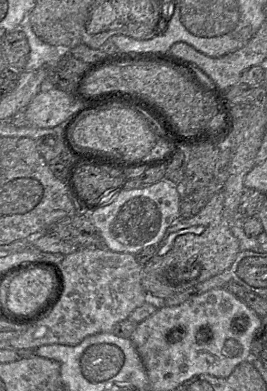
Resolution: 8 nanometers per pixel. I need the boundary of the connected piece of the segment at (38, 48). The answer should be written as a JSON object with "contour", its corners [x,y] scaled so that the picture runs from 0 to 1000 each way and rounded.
{"contour":[[[109,41],[97,61],[75,69],[97,90],[109,113],[109,146],[90,182],[124,182],[142,174],[210,174],[232,146],[232,128],[187,115],[131,90],[112,61]]]}

